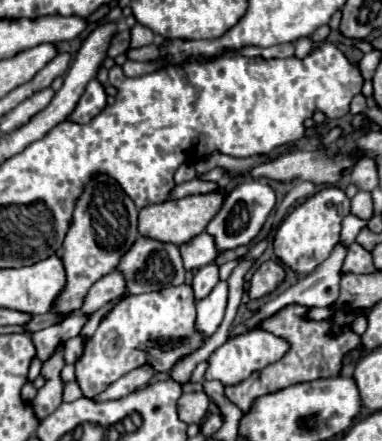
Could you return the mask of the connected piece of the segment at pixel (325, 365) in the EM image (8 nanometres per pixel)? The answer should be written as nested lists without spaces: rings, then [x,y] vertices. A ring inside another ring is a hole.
[[[286,305],[284,309],[270,315],[258,325],[258,329],[264,329],[272,335],[286,339],[290,343],[290,351],[282,359],[270,363],[270,367],[264,367],[262,371],[250,375],[242,383],[226,387],[226,397],[234,405],[238,405],[242,411],[248,411],[252,401],[256,401],[264,393],[272,393],[272,391],[278,391],[282,387],[288,387],[300,381],[312,381],[320,377],[338,377],[342,371],[342,361],[346,353],[360,345],[360,335],[356,335],[350,329],[350,325],[342,325],[338,331],[334,331],[332,329],[334,319],[314,321],[308,317],[308,311],[310,307],[304,307],[304,305]]]

